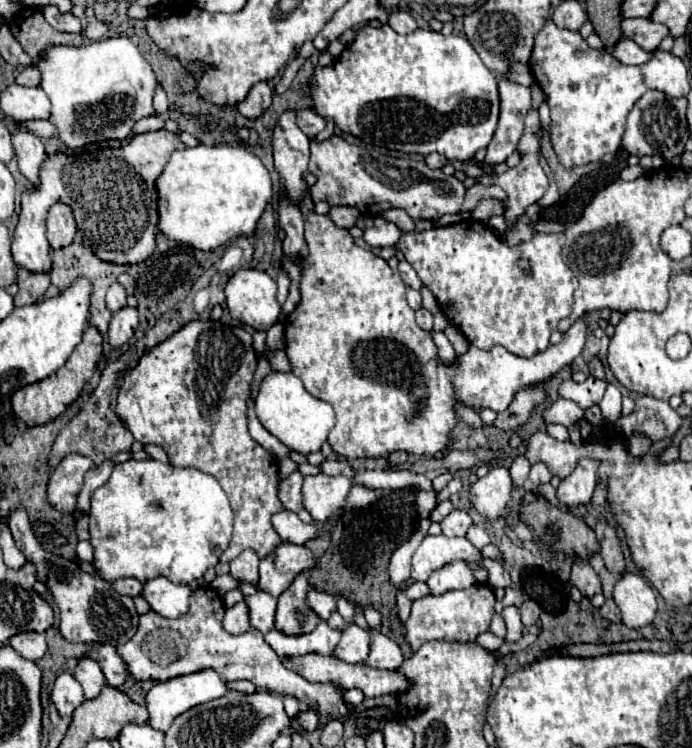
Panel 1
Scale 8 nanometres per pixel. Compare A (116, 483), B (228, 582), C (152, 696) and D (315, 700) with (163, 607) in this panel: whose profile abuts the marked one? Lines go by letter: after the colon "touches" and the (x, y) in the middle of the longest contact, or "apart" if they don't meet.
A: touches (168, 579)
B: apart
C: apart
D: touches (175, 617)

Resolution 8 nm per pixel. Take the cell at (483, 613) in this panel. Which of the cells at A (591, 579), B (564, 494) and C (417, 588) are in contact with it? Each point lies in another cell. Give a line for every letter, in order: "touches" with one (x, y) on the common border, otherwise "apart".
A: apart
B: apart
C: touches (421, 597)

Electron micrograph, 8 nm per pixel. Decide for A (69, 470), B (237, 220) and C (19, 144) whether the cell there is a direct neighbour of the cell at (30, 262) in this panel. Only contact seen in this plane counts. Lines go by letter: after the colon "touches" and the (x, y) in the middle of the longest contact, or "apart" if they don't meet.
A: apart
B: touches (156, 186)
C: touches (38, 172)

